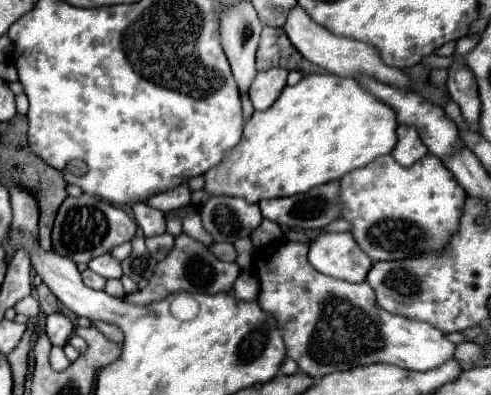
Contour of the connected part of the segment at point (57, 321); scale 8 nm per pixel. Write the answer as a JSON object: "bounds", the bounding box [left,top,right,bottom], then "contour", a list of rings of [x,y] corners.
{"bounds":[46,314,74,346],"contour":[[[50,314],[46,318],[46,334],[52,342],[52,346],[64,346],[68,342],[68,338],[72,336],[74,332],[74,324],[68,316],[64,314]]]}

